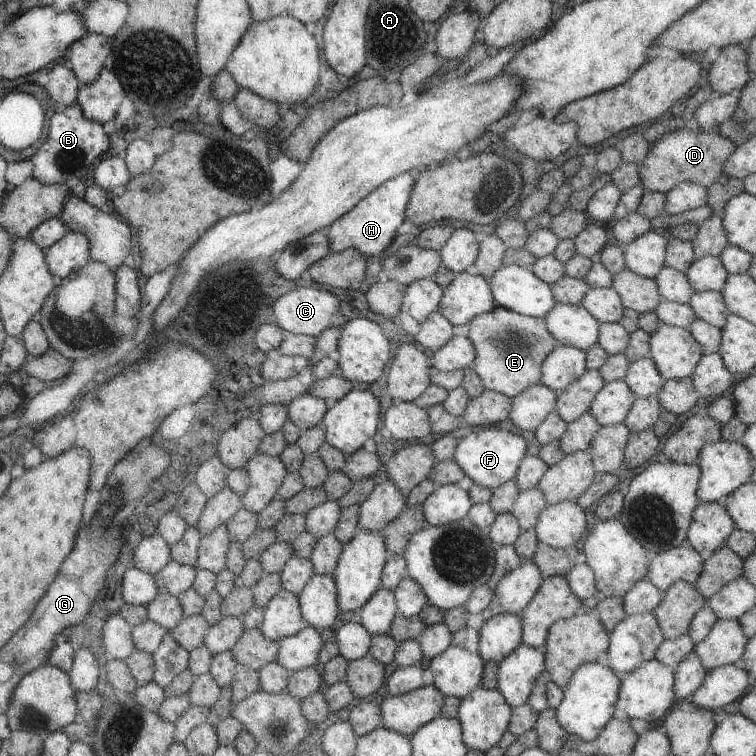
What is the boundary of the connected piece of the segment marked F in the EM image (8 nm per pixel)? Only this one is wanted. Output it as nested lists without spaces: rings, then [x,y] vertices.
[[[484,427],[461,438],[455,445],[452,459],[473,483],[493,490],[514,477],[519,461],[525,456],[525,446],[525,440],[515,433]]]

